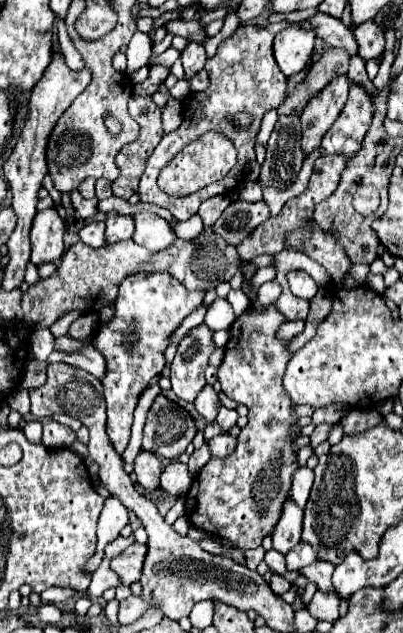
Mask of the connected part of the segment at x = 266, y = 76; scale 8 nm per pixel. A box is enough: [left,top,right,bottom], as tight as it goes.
[139,20,289,220]

